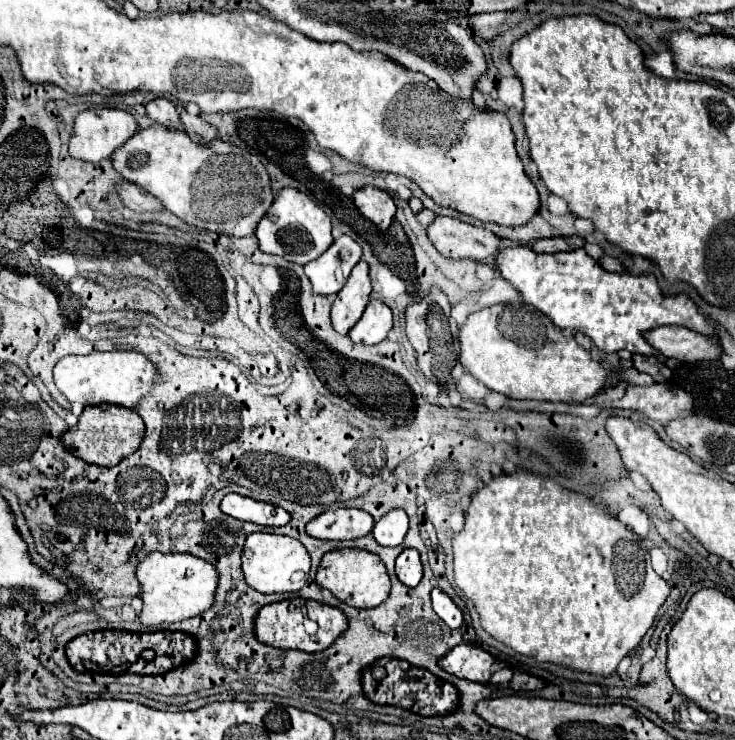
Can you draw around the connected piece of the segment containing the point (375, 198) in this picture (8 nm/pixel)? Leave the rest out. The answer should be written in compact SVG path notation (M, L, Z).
M363 186L353 192L353 202L357 210L379 230L387 230L391 226L395 216L395 202L389 192L375 186Z

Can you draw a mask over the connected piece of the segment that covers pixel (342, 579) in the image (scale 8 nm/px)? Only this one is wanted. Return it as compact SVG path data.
M355 548L327 552L321 560L315 582L321 588L327 588L341 602L345 602L353 608L379 606L389 596L389 590L391 590L391 582L387 578L387 570L385 570L383 562L379 558L375 558L375 554L371 554L367 550L355 550Z

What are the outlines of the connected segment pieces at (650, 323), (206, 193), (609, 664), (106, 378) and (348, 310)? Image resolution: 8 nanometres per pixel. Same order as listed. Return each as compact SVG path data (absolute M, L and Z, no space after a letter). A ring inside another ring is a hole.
M529 246L503 248L497 256L497 270L517 286L527 304L547 314L557 328L575 328L587 334L593 344L605 352L619 352L621 348L639 354L657 354L647 344L643 332L663 324L679 324L705 336L719 336L719 328L711 326L697 306L685 296L663 296L653 274L631 276L605 272L583 248L559 252L559 254L537 254Z
M149 126L145 130L137 130L119 150L111 156L113 168L123 176L123 180L145 188L149 194L159 198L163 206L173 212L183 222L197 226L201 230L227 234L227 236L253 236L255 222L263 218L267 206L273 202L271 182L261 160L245 150L233 152L233 144L223 140L211 140L209 144L193 142L181 130L167 130L163 126Z
M517 470L513 474L501 474L491 478L491 482L477 490L477 494L471 500L471 506L465 514L465 528L463 532L453 536L453 554L455 554L455 582L461 588L461 592L475 604L475 610L481 618L481 628L493 636L495 640L511 646L515 652L523 656L531 656L539 662L551 662L551 664L561 664L577 672L587 672L587 674L597 674L597 676L611 676L619 662L629 656L647 630L653 626L655 616L663 602L669 596L669 586L667 582L657 576L651 568L649 552L639 546L639 536L627 530L619 520L611 518L605 508L599 508L591 498L563 490L555 480L551 478L541 478L537 474Z
M113 350L113 352L95 352L89 356L65 356L53 368L55 386L59 392L71 402L79 402L81 406L97 406L97 404L117 404L125 408L133 408L135 402L153 386L157 378L155 366L147 360L147 356L139 352Z
M361 260L349 274L347 284L337 292L331 308L331 322L339 334L347 334L361 318L371 294L369 264Z

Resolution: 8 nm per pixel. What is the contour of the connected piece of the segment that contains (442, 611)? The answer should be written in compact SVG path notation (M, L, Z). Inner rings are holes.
M433 588L431 590L431 604L435 614L449 626L449 628L461 628L463 624L463 612L455 606L455 602L441 590L441 588Z

